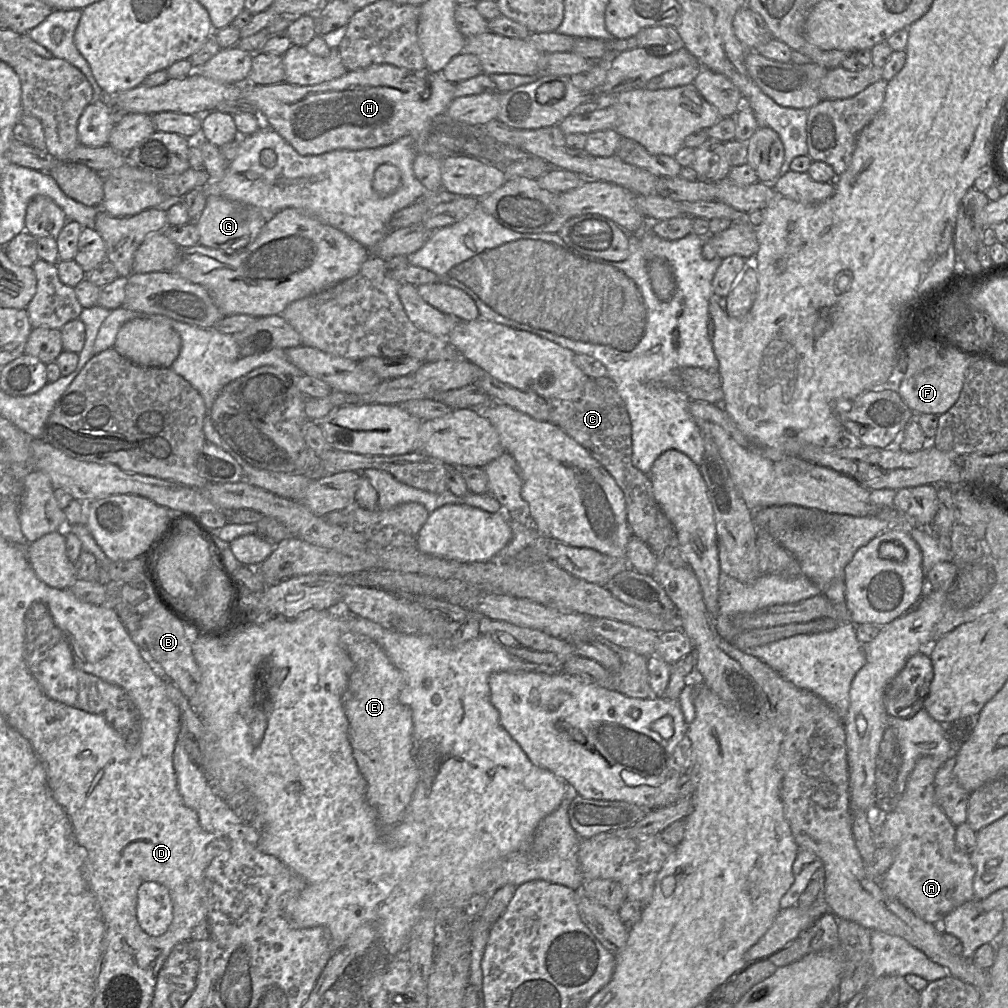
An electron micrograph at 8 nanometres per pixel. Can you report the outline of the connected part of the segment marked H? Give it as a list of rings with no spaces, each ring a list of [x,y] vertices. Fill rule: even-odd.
[[[391,64],[371,65],[367,68],[347,71],[341,77],[325,81],[316,85],[298,86],[286,82],[273,85],[258,85],[243,83],[242,99],[257,110],[261,116],[264,126],[268,126],[281,137],[283,137],[300,155],[319,155],[333,150],[362,150],[367,148],[377,148],[393,143],[397,139],[406,135],[417,135],[421,128],[433,117],[446,111],[449,104],[455,98],[455,84],[446,80],[441,73],[422,70],[411,70],[397,67]]]

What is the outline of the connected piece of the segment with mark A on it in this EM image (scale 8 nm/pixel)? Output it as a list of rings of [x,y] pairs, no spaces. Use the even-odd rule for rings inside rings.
[[[923,756],[917,761],[896,807],[884,815],[878,836],[878,846],[888,846],[895,852],[893,864],[878,880],[881,888],[889,897],[932,924],[940,924],[951,911],[975,899],[973,882],[976,868],[970,855],[957,849],[956,827],[935,797],[935,775],[943,763],[932,756]]]

